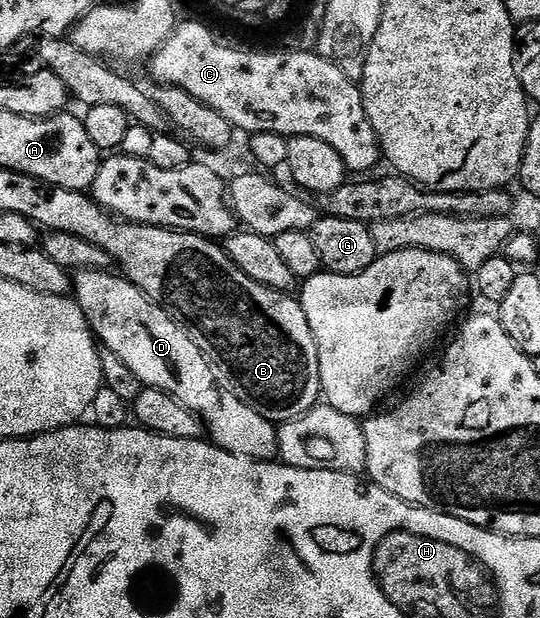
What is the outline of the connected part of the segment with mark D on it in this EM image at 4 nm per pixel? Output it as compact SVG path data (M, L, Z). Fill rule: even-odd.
M80 271L73 279L73 298L85 313L88 325L102 346L113 349L133 373L137 373L144 387L156 387L173 396L178 403L185 405L194 415L203 420L206 434L210 442L223 451L241 457L249 457L260 461L271 461L279 454L279 433L276 424L271 423L261 413L249 406L247 400L240 397L234 390L226 391L219 384L212 362L203 354L199 346L189 337L189 333L175 322L163 308L152 303L142 291L136 289L122 274L106 271Z

